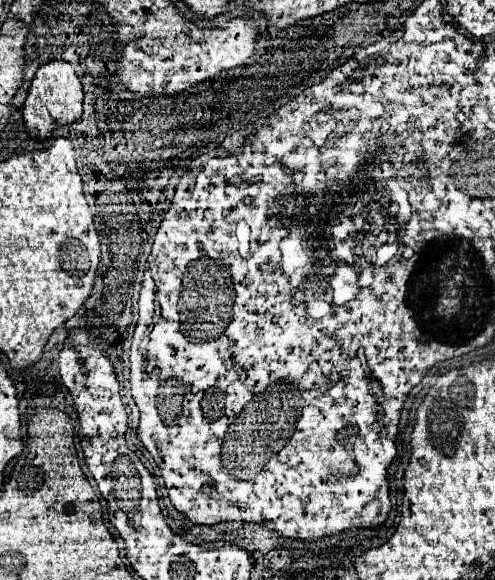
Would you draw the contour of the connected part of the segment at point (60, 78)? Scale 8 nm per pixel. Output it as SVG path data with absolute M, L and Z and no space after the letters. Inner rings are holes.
M48 61L38 67L28 97L22 107L24 125L28 129L28 135L34 139L46 139L50 137L52 129L62 123L72 123L82 115L82 85L80 79L74 73L74 67L68 61Z

